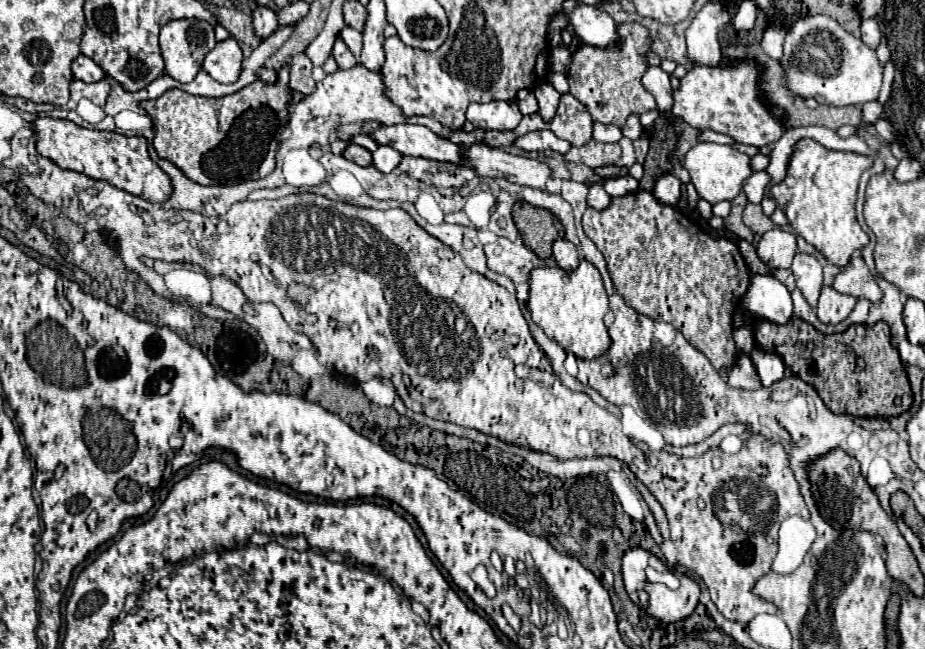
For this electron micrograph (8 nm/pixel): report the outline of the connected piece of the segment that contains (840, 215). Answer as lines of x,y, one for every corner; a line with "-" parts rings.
806,138
794,148
786,178
772,186
772,198
784,210
790,226
812,244
830,264
844,268
854,250
868,244
868,234
860,228
854,212
860,176
872,166
872,158
854,152
834,152

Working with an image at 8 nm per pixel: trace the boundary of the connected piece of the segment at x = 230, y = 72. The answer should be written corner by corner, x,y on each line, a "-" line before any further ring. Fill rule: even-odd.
234,38
218,42
212,52
206,54
202,66
216,82
232,84
242,72
242,50

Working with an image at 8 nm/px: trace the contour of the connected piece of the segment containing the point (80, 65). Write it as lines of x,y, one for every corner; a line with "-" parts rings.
80,54
72,62
72,72
74,72
74,78
78,78
82,82
98,82
98,80
102,80
106,76
104,70
84,54

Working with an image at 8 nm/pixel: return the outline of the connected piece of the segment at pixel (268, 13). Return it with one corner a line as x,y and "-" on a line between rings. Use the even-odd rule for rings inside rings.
256,6
252,18
254,18
254,22
252,22
254,34
260,40
266,40
268,36
272,36
272,32
276,32
276,28
278,28
276,14
270,8
266,8
266,6

